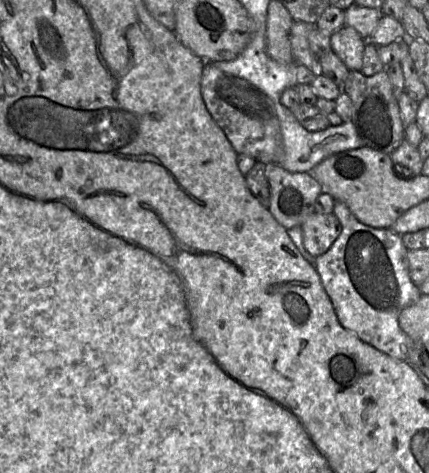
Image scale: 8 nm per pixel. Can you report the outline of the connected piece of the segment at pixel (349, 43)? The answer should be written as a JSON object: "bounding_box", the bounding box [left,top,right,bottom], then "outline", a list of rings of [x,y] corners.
{"bounding_box":[330,25,365,71],"outline":[[[346,25],[330,36],[332,51],[350,71],[361,70],[365,43],[354,28]]]}

